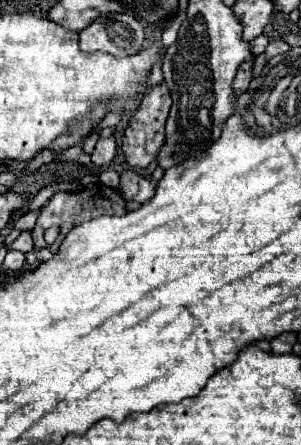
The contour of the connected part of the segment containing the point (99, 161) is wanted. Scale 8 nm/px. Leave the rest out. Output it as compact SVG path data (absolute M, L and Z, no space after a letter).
M100 137L94 151L92 151L92 155L90 155L90 159L96 167L108 167L112 163L114 155L116 155L114 137Z

